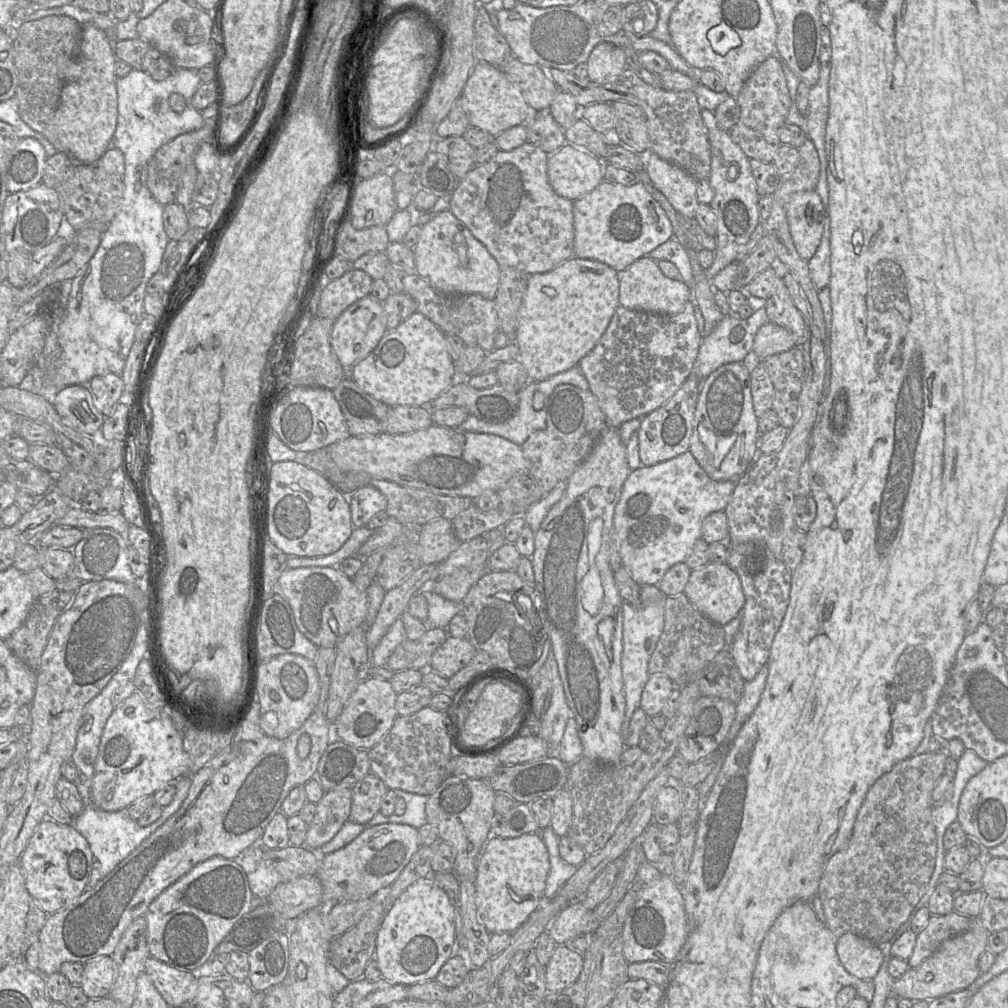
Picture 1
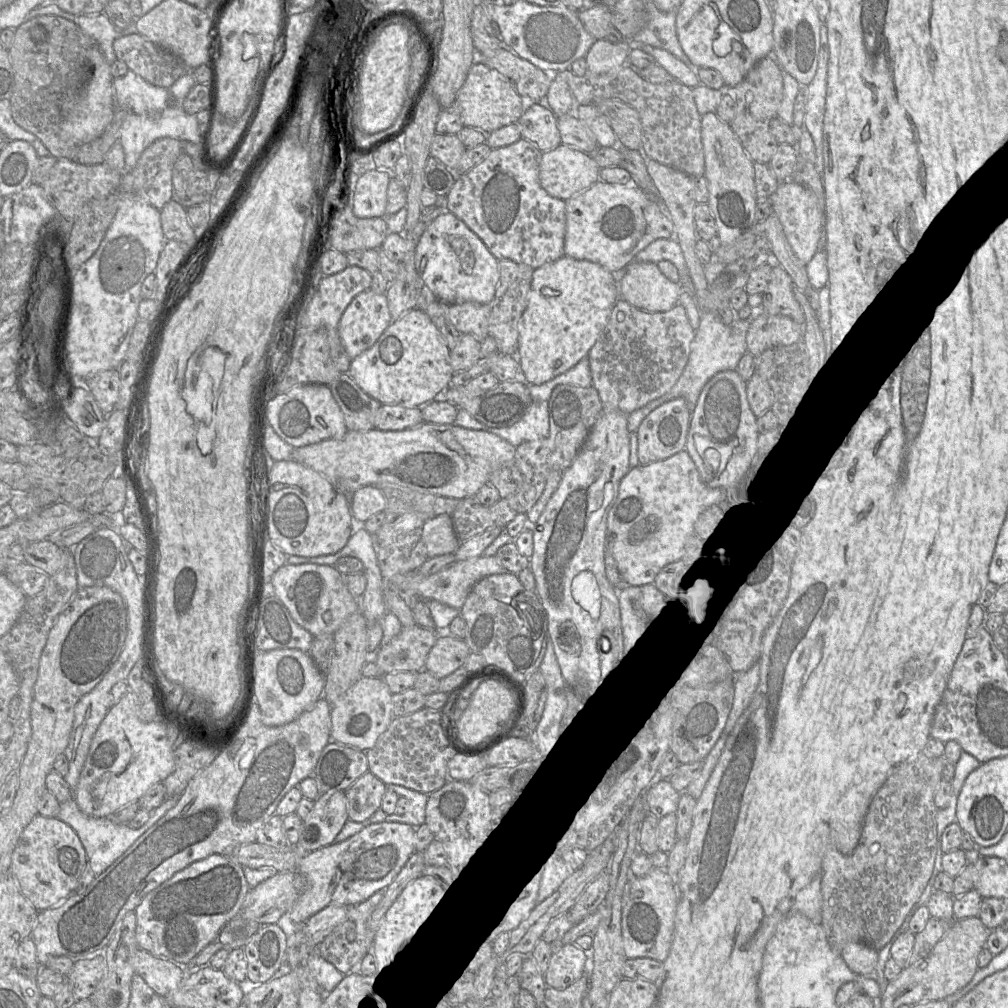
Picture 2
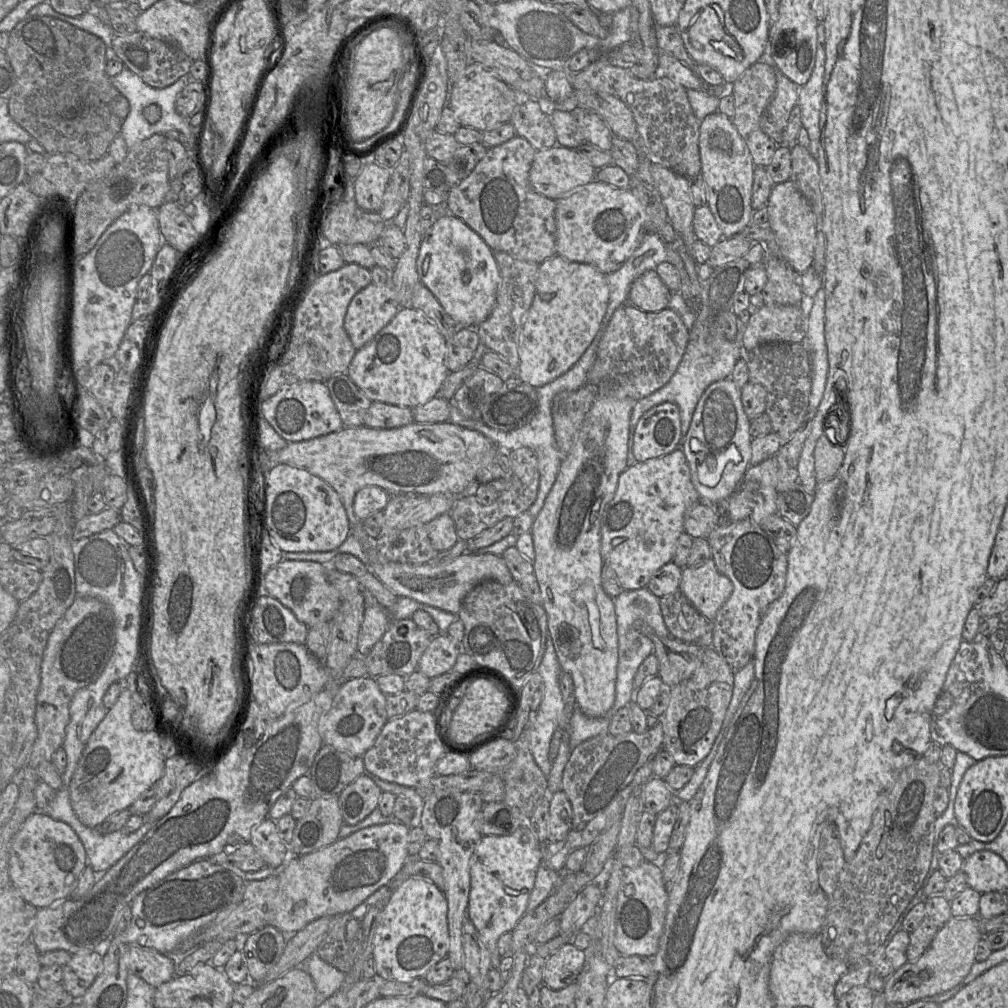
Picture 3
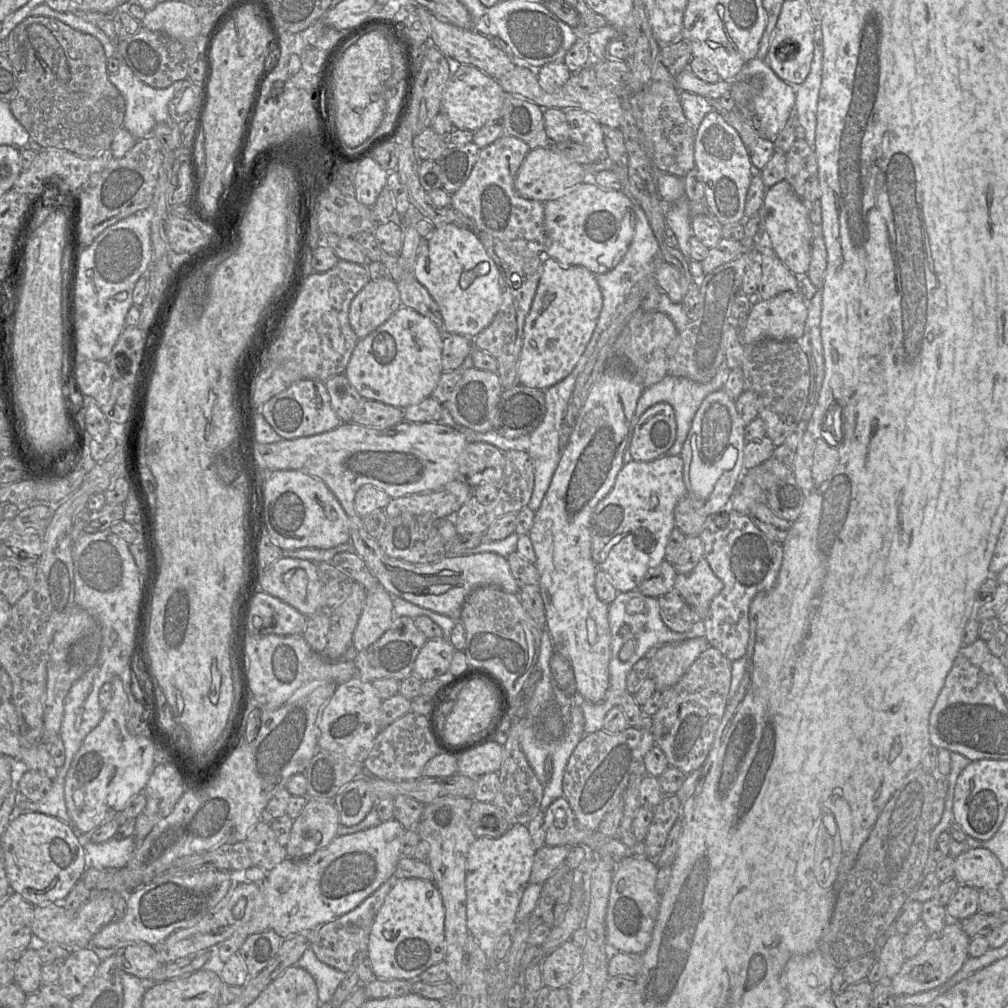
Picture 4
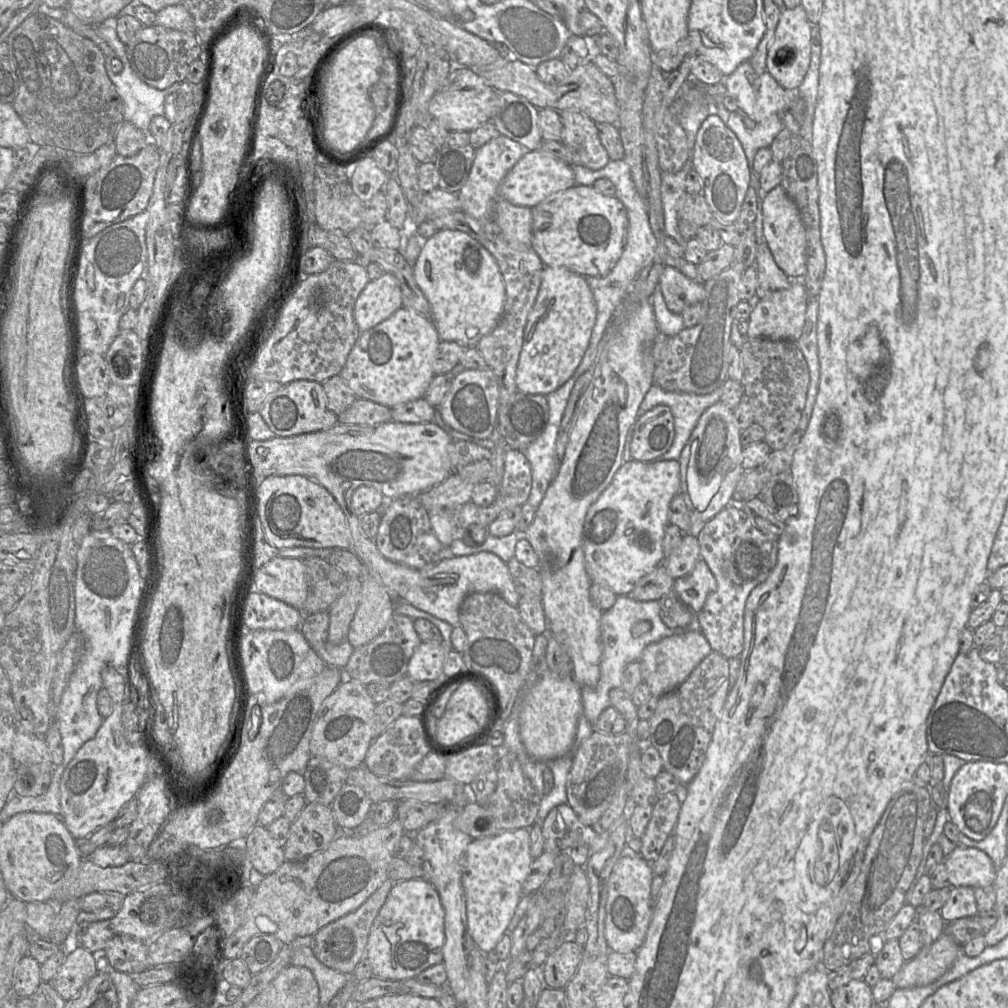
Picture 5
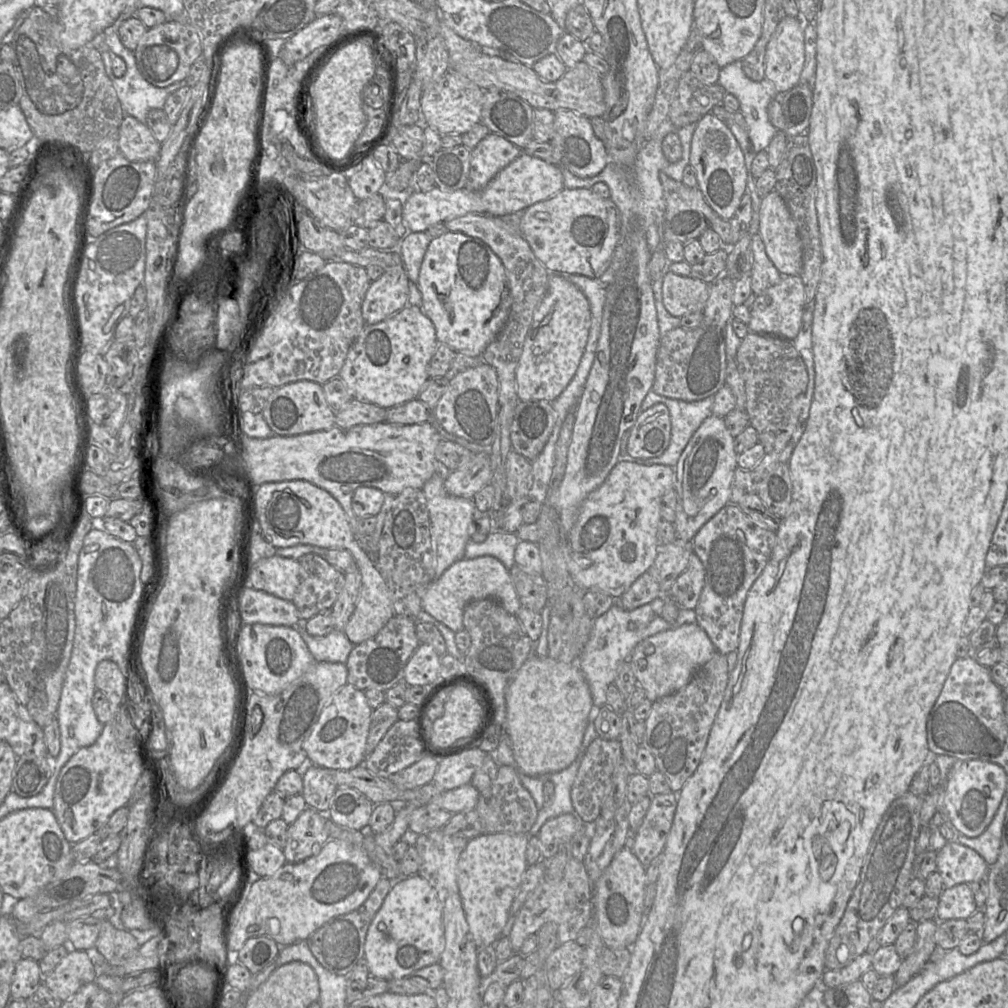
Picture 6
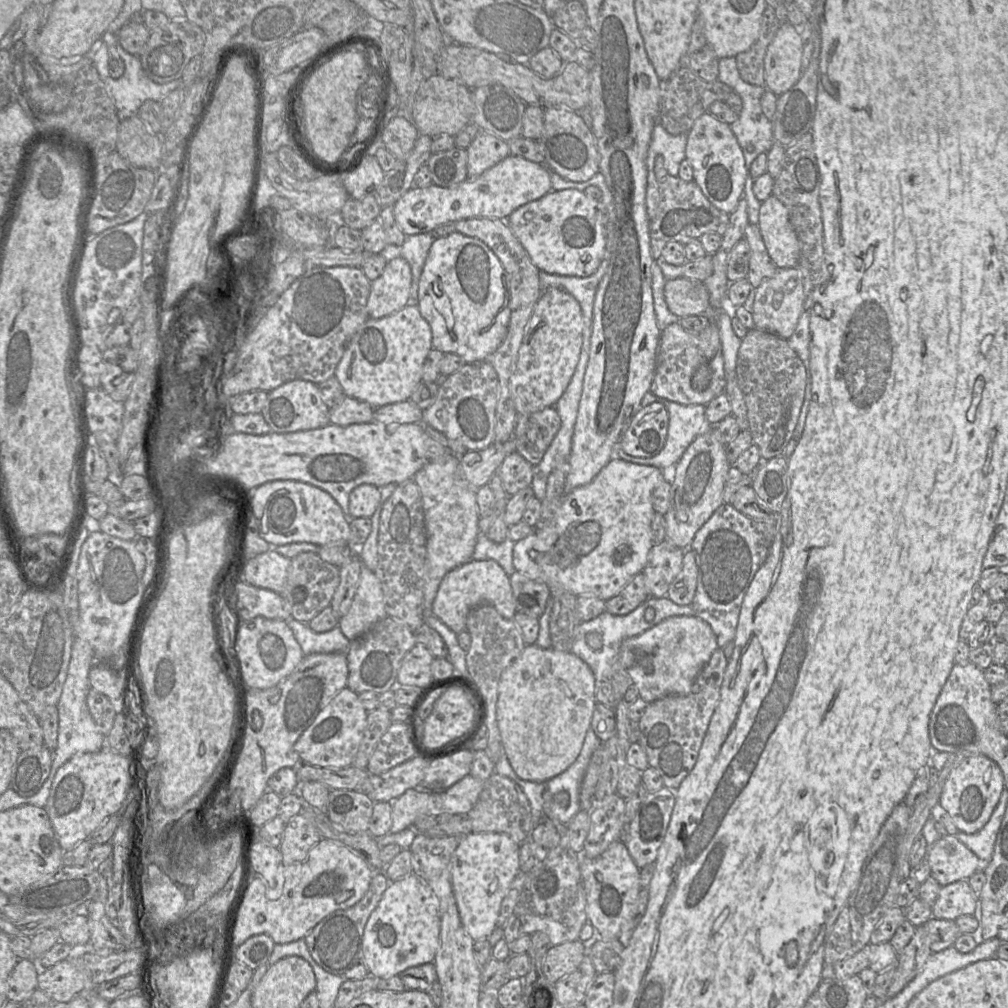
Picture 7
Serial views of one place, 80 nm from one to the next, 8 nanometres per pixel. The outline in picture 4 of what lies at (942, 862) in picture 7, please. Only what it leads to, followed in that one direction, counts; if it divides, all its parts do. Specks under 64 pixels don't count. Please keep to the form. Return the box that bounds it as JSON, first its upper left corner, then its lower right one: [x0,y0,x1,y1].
[954,848,1005,889]

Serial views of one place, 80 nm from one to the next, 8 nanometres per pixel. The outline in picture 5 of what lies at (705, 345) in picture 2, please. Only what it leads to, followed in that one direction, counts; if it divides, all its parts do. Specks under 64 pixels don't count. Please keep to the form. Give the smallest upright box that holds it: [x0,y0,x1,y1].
[637,383,722,462]

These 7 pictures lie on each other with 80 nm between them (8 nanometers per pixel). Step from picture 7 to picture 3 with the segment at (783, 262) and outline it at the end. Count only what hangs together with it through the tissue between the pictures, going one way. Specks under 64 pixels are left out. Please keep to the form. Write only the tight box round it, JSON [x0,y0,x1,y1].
[767,180,816,274]

